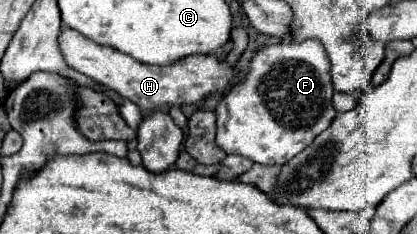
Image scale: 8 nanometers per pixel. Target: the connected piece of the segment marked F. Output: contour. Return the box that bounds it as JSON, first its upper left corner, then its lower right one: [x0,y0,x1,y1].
[216,41,336,165]

